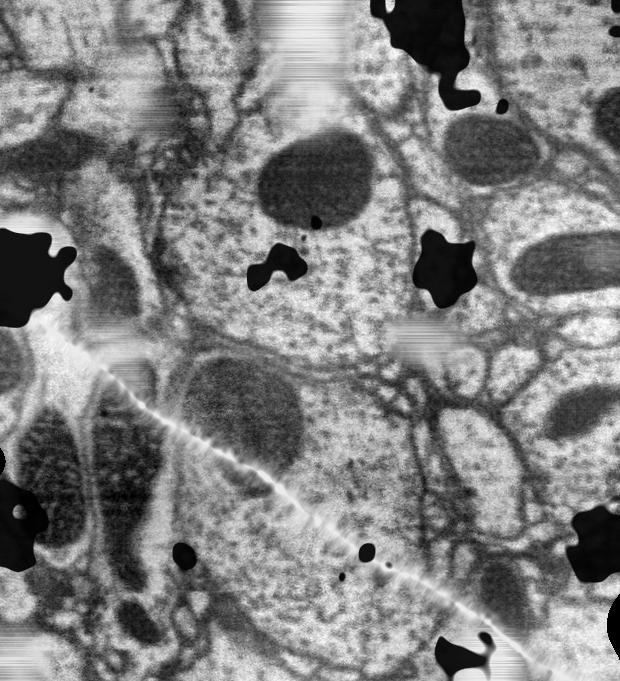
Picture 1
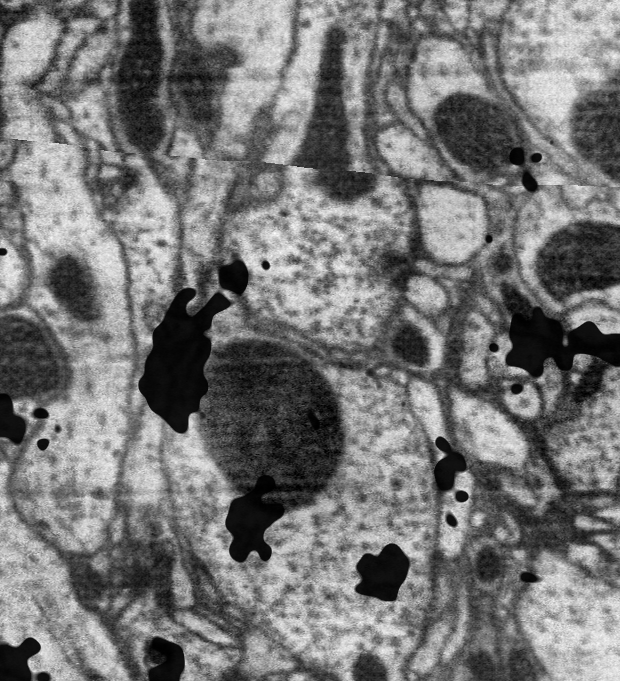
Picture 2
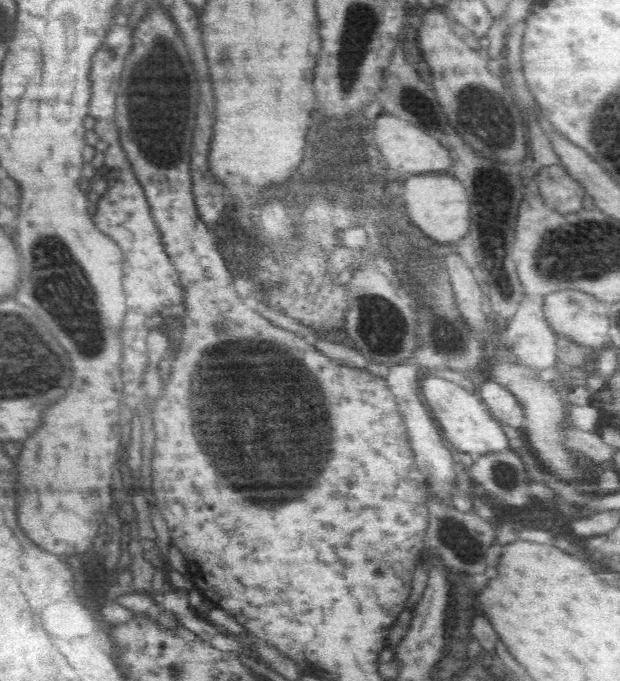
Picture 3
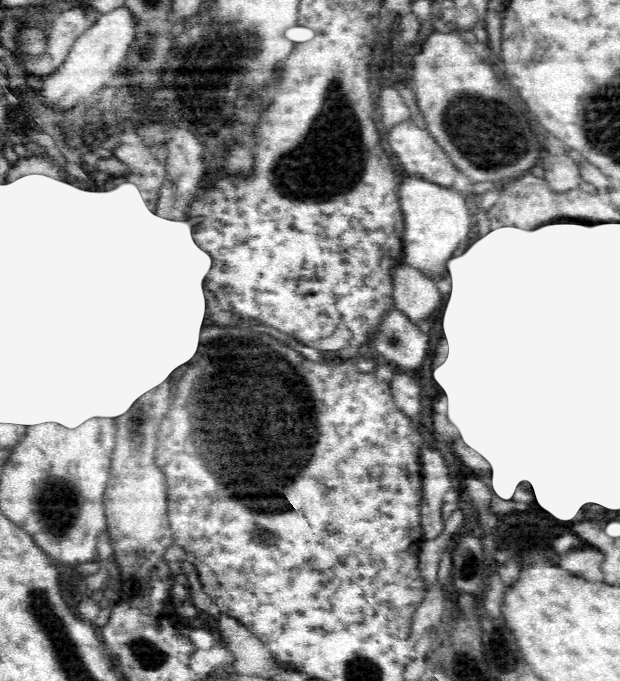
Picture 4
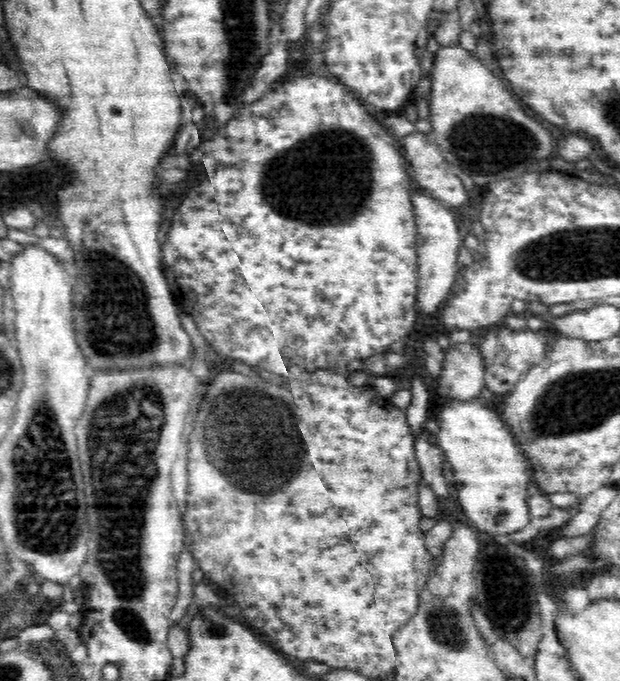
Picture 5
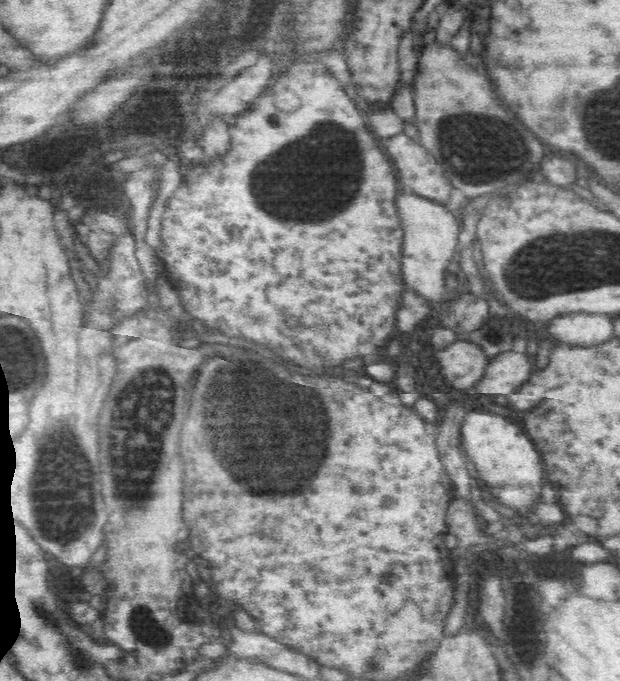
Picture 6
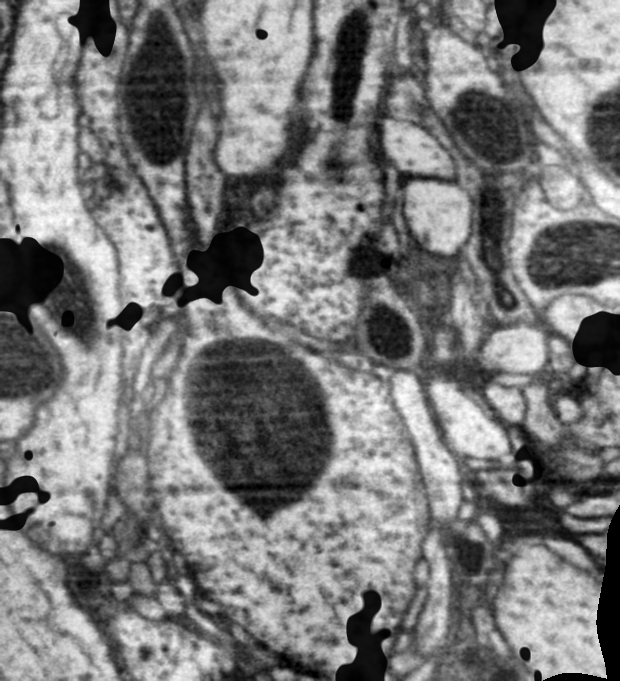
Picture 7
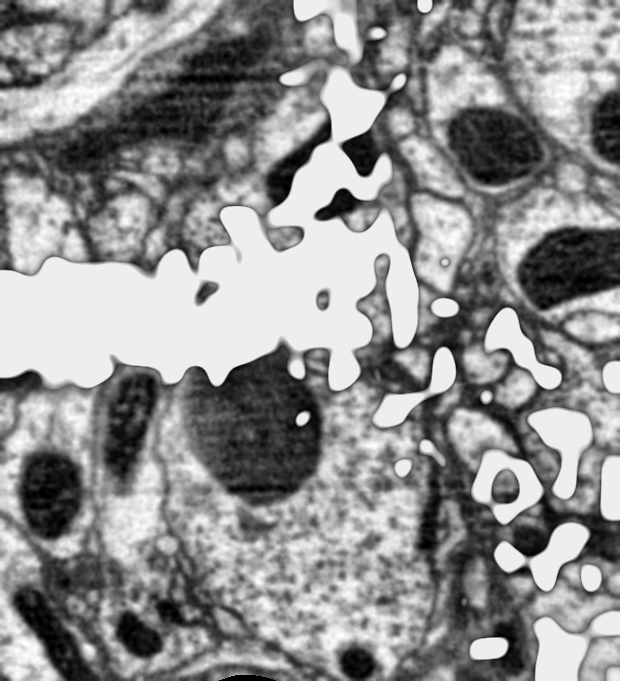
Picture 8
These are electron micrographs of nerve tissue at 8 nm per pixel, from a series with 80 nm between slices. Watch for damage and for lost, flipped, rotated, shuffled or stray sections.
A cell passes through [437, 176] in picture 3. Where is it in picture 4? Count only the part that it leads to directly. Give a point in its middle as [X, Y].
[437, 220]

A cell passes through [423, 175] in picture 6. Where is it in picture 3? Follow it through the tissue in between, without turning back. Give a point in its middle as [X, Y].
[406, 149]

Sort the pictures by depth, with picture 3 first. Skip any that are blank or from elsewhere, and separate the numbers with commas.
3, 7, 2, 4, 8, 6, 1, 5

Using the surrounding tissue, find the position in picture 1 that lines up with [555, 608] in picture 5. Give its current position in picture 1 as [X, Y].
[554, 618]

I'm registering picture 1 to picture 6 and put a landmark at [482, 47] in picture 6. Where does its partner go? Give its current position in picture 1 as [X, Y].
[490, 46]

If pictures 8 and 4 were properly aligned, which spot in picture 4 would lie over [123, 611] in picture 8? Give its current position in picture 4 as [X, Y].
[129, 619]

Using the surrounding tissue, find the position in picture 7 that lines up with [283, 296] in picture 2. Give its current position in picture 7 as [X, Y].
[269, 295]

